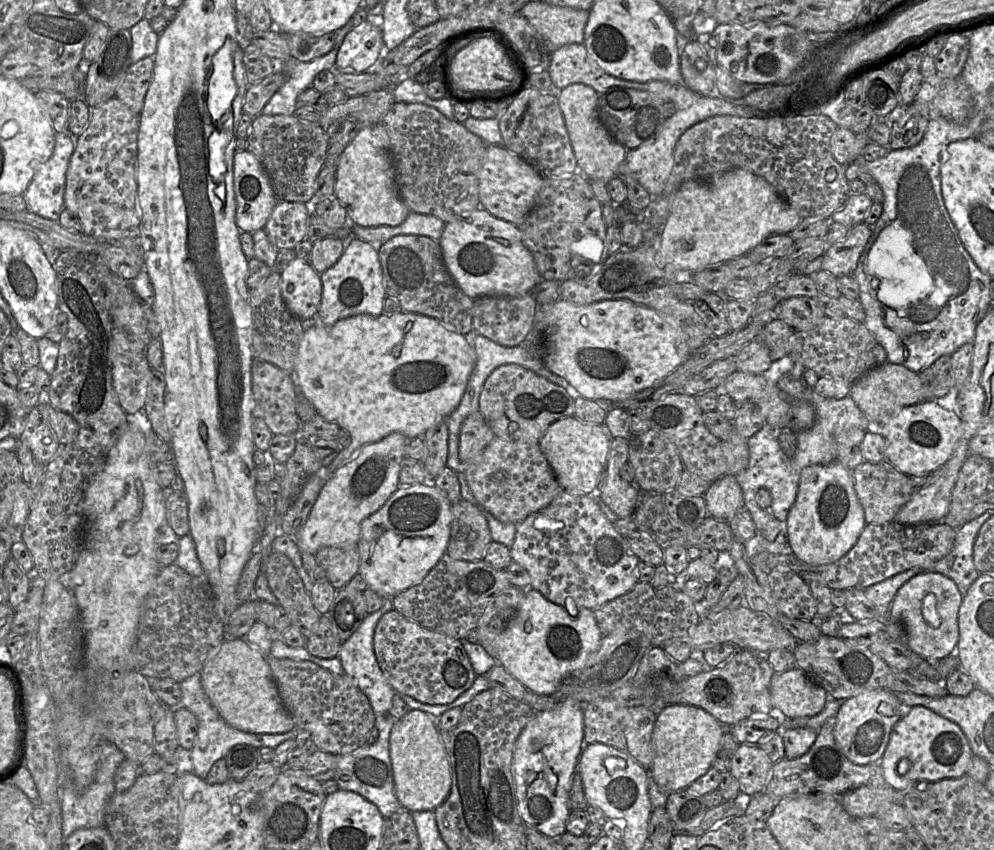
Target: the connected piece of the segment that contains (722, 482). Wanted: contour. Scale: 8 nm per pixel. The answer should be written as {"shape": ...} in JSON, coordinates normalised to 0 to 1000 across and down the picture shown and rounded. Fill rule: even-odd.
{"shape":[[[736,558],[716,567],[707,585],[712,606],[732,615],[748,596],[746,575],[740,560]]]}

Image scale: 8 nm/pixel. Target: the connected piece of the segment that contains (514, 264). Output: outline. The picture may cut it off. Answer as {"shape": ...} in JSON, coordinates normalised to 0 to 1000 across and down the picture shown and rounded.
{"shape":[[[485,244],[467,256],[449,262],[442,286],[454,325],[466,345],[474,352],[485,348],[525,348],[534,345],[545,329],[534,296],[526,286],[523,268],[496,254]]]}

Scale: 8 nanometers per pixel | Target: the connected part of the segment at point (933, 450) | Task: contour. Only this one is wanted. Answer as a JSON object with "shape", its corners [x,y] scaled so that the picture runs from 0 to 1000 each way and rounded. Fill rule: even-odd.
{"shape":[[[929,472],[905,482],[886,498],[892,521],[891,541],[913,560],[933,558],[948,549],[957,538],[967,512],[967,494],[942,472]]]}

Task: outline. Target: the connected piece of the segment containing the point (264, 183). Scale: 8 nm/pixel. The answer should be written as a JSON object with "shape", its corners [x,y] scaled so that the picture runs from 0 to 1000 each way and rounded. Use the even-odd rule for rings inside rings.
{"shape":[[[252,178],[236,180],[234,212],[238,239],[236,260],[240,271],[254,274],[265,269],[280,236],[267,200]]]}

